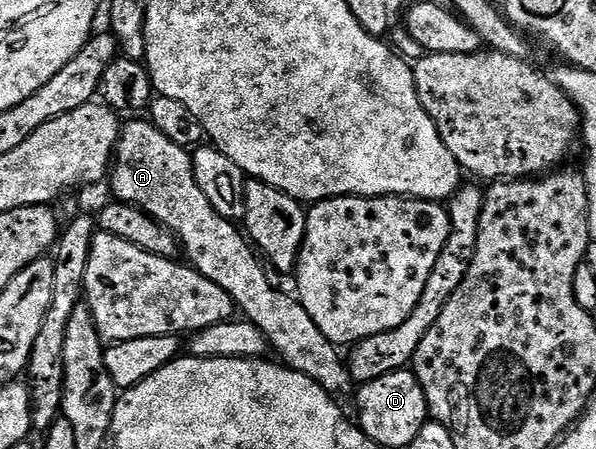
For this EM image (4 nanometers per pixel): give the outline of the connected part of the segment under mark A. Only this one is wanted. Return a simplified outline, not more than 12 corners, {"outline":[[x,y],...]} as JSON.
{"outline":[[147,122],[119,131],[116,199],[175,235],[278,361],[332,396],[344,355],[278,290],[191,154]]}

